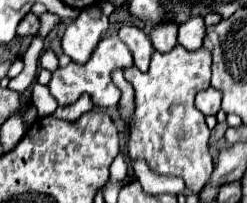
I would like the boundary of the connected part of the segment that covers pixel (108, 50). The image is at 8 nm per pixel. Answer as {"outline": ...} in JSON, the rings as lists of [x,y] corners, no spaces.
{"outline":[[[104,37],[98,47],[94,49],[92,57],[84,63],[84,65],[78,65],[78,63],[68,63],[66,67],[58,67],[54,73],[52,73],[52,81],[50,81],[50,93],[52,97],[58,101],[58,105],[72,105],[78,101],[80,95],[88,93],[92,103],[96,107],[116,107],[118,101],[120,101],[120,91],[118,87],[112,83],[112,71],[114,69],[126,69],[134,65],[132,63],[132,53],[130,49],[116,37]]]}

